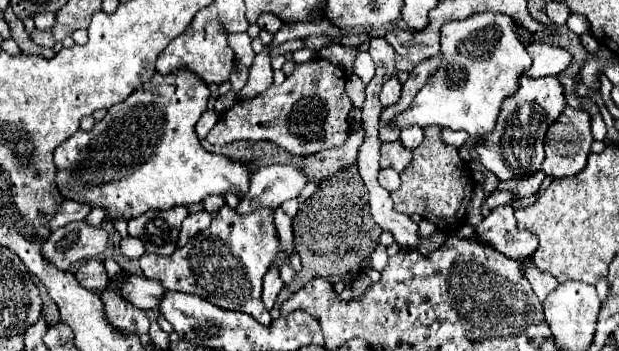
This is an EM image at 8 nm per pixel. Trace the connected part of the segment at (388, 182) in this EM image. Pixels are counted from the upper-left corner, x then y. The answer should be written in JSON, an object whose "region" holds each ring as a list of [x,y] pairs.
{"region":[[[385,168],[385,170],[381,170],[381,172],[379,172],[379,184],[381,184],[385,190],[393,192],[393,190],[399,190],[401,180],[399,180],[399,174],[397,174],[395,170]]]}

